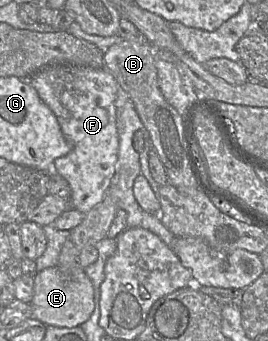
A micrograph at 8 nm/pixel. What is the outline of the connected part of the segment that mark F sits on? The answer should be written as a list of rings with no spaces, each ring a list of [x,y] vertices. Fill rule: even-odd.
[[[67,64],[48,66],[29,78],[28,82],[53,111],[72,146],[68,154],[54,161],[52,168],[69,183],[75,209],[86,214],[105,198],[116,172],[119,149],[116,100],[119,84],[105,67],[93,69]]]

